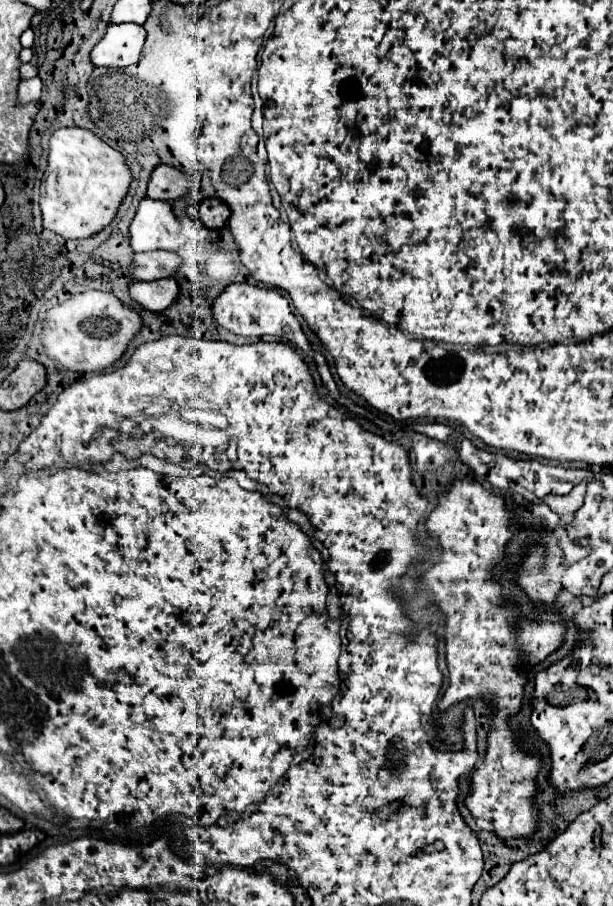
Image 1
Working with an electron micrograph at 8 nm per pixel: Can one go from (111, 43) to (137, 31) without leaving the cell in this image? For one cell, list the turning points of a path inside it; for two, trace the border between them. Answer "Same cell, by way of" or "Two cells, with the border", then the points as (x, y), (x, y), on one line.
Same cell, by way of (124, 35)

